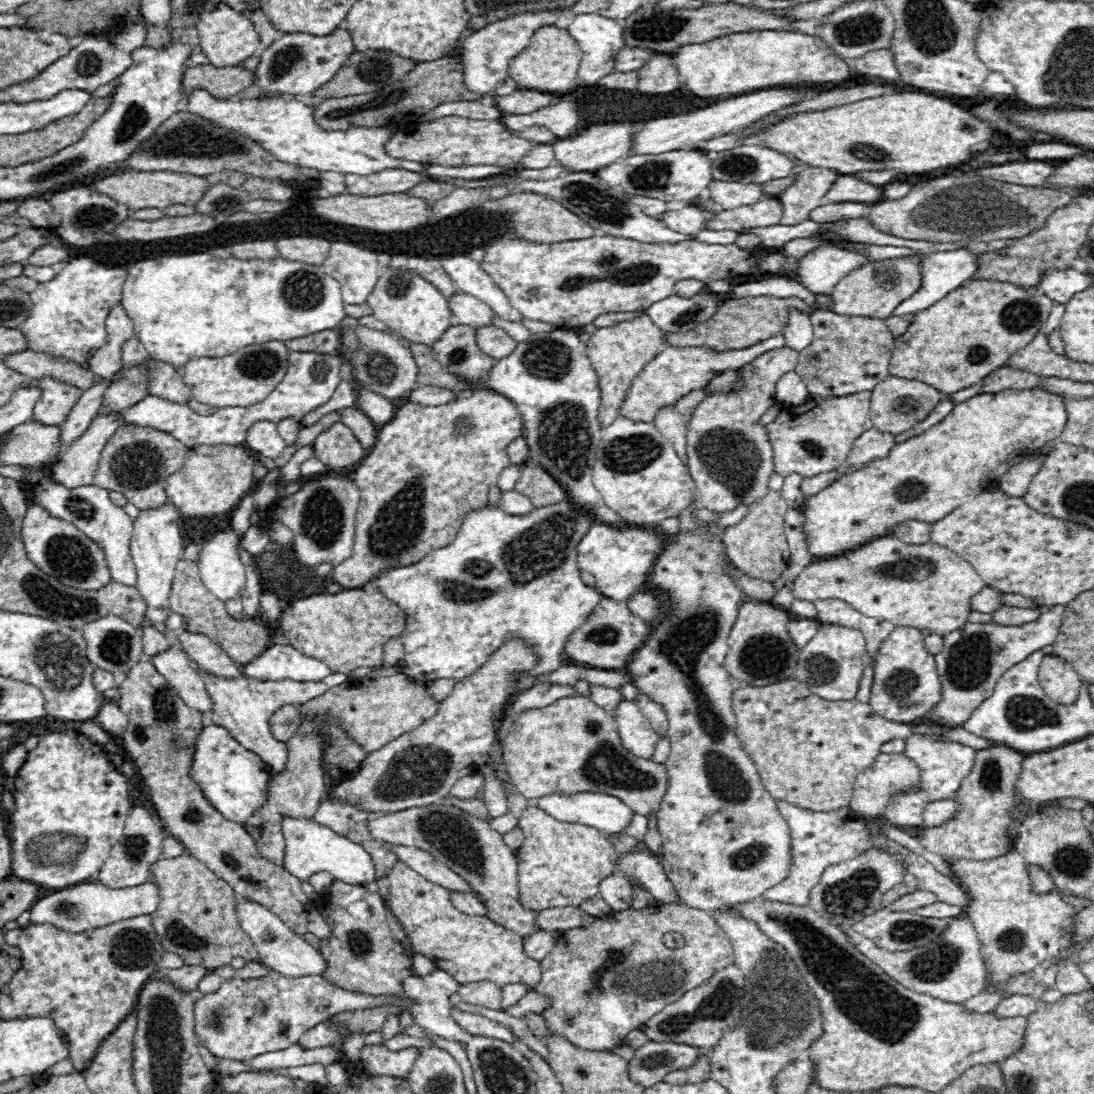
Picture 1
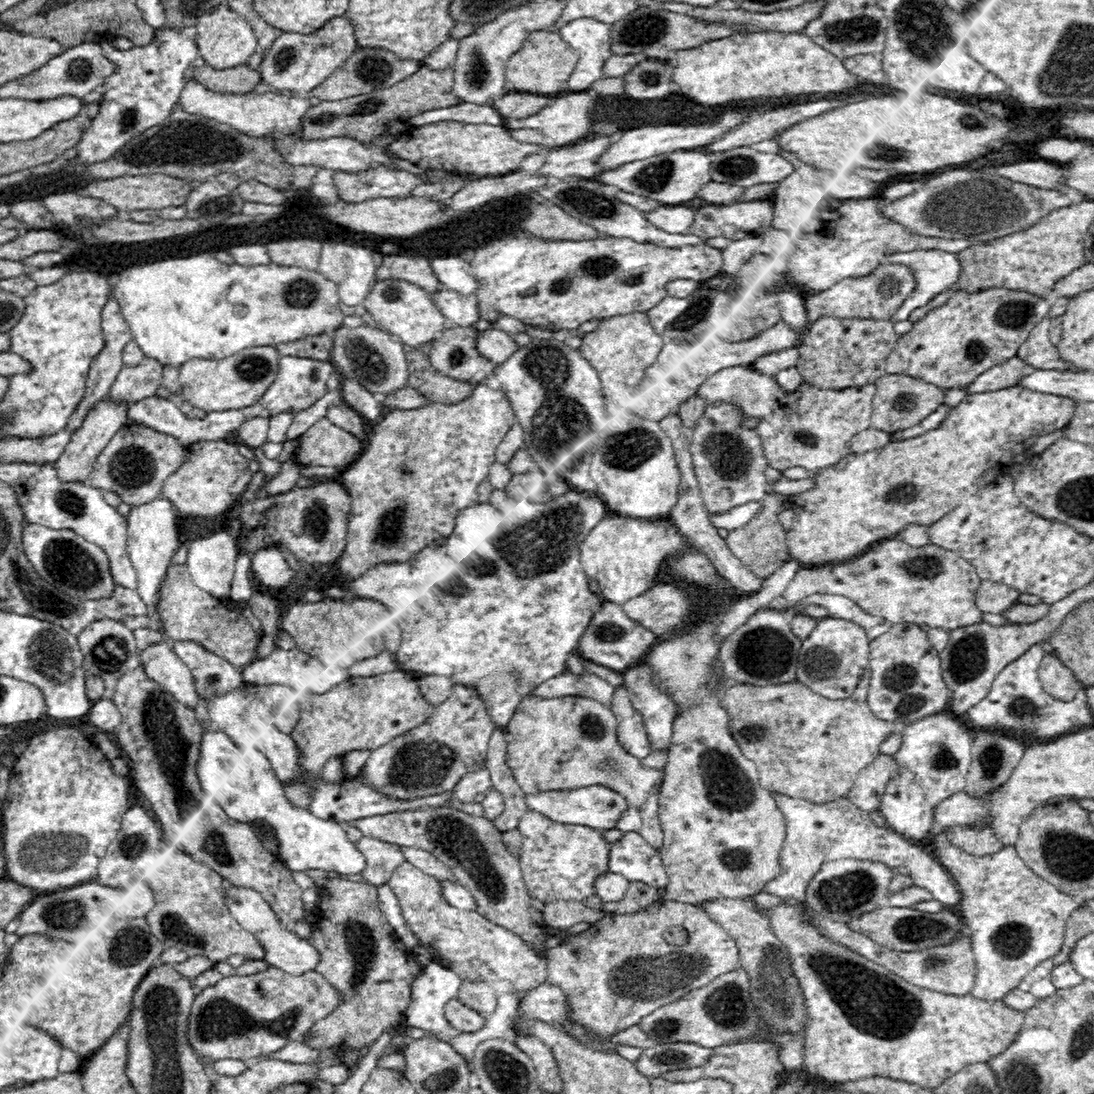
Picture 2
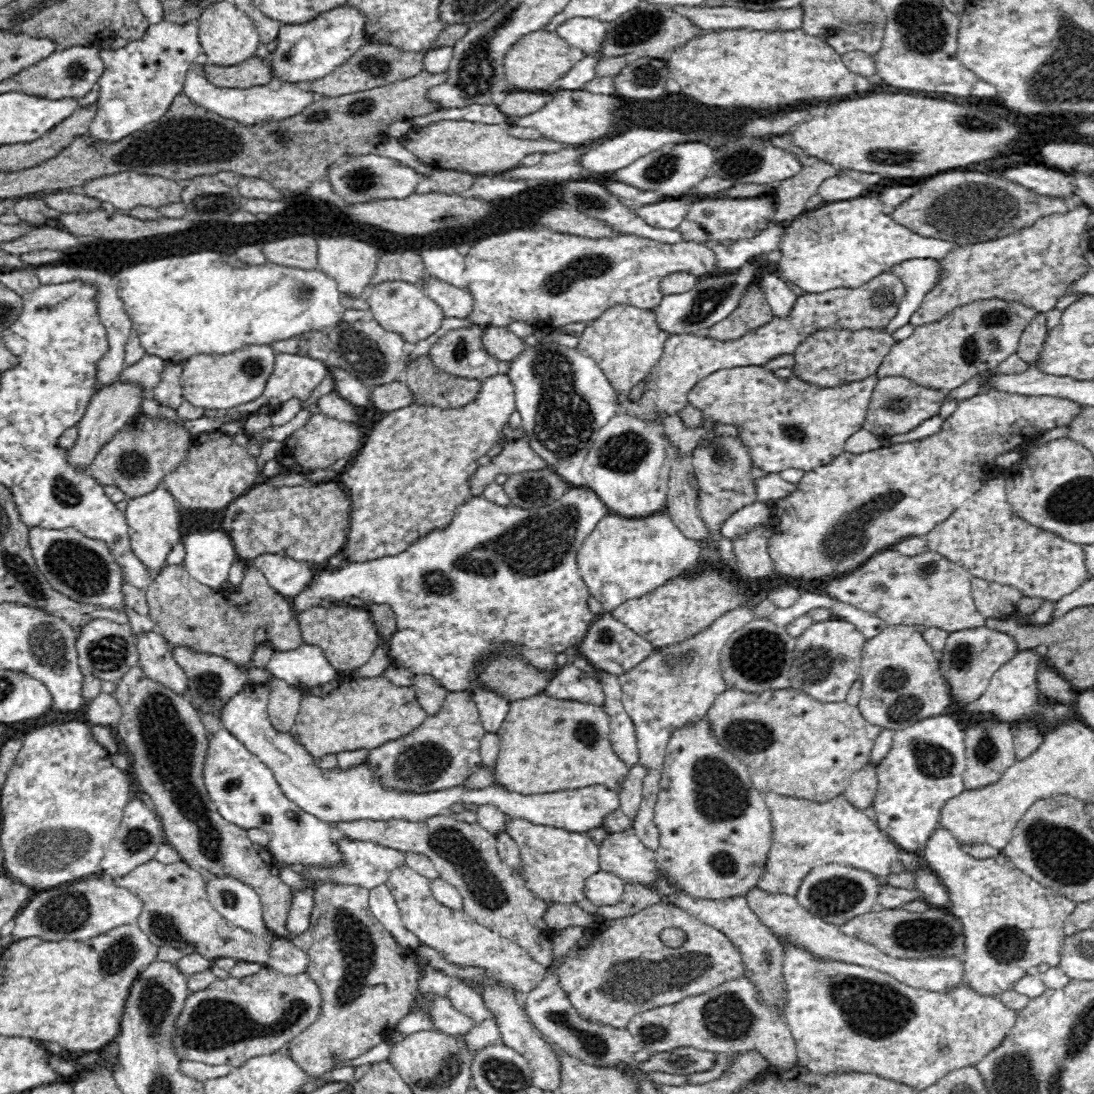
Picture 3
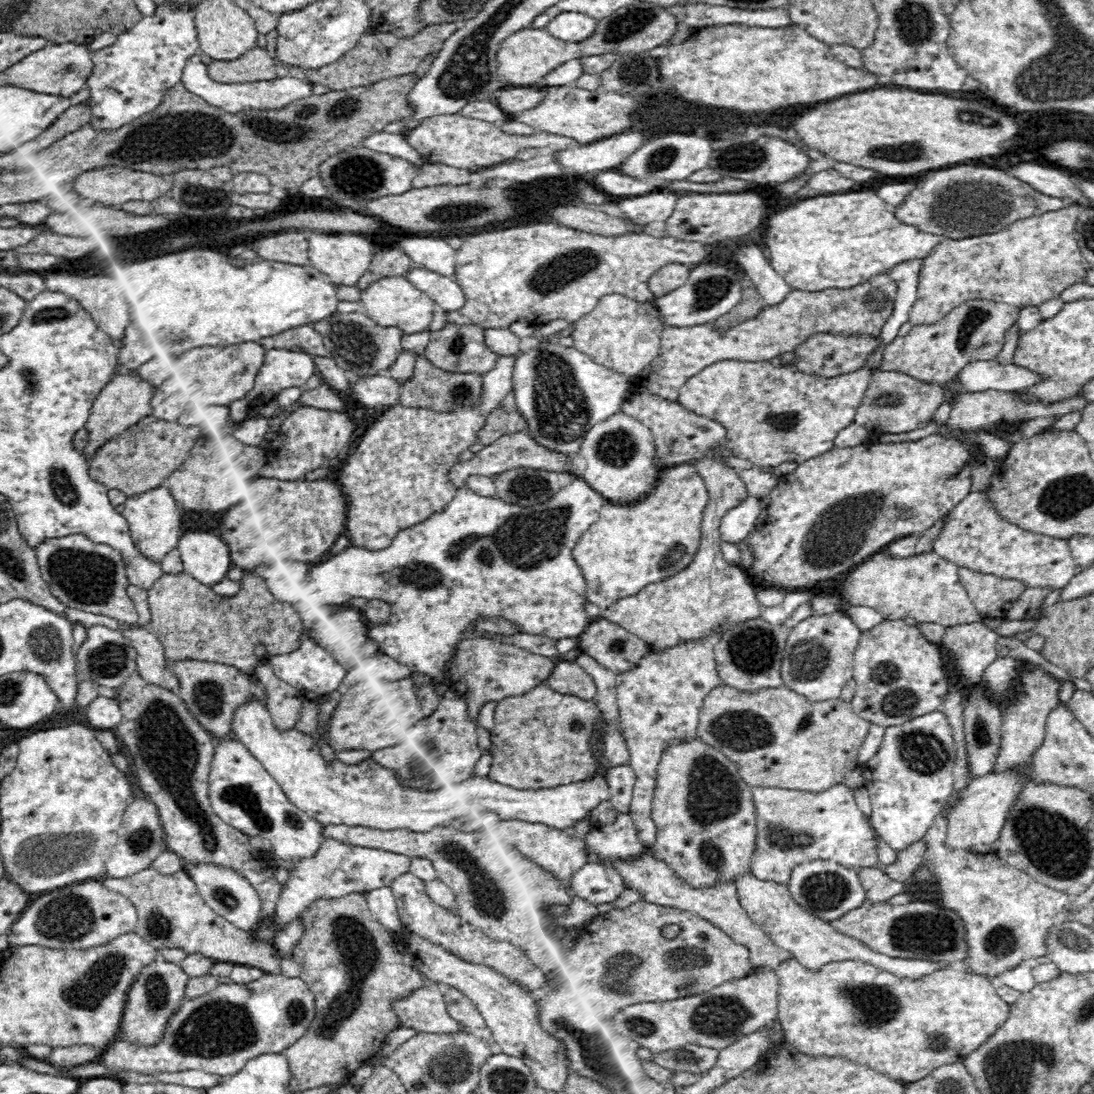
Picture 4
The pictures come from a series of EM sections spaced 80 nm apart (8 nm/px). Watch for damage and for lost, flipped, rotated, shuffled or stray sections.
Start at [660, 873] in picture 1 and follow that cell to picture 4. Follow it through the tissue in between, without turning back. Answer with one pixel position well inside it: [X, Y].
[618, 842]

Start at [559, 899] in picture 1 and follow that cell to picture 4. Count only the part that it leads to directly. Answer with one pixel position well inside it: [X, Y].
[562, 854]

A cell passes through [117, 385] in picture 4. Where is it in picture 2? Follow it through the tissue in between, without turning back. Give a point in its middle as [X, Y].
[75, 465]

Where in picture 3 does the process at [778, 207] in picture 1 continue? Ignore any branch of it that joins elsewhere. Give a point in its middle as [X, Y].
[711, 220]

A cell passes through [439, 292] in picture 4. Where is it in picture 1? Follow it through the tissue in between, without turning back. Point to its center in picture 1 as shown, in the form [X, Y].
[467, 310]

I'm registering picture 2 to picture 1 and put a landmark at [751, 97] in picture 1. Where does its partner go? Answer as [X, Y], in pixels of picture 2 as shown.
[748, 100]

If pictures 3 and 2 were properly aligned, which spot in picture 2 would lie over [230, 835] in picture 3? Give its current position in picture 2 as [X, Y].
[233, 832]

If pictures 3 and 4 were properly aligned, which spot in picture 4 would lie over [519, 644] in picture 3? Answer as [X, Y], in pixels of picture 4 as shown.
[516, 639]

